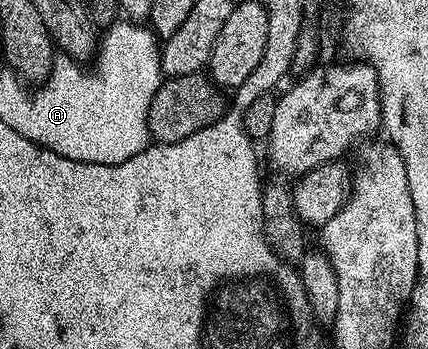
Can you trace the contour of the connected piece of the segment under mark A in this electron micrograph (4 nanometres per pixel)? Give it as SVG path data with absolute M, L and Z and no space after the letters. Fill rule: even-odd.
M127 19L116 20L106 31L99 41L101 51L93 72L83 69L70 56L61 55L54 60L48 78L39 88L33 92L25 90L25 99L33 103L33 135L28 139L65 159L80 163L121 164L137 156L151 143L150 105L163 82L158 40L152 30Z

